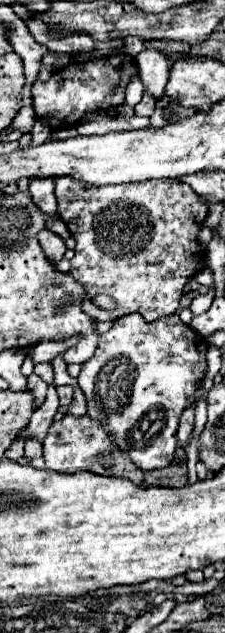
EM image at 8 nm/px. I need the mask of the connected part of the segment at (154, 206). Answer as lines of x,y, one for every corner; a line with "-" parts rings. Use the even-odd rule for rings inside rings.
62,177
54,179
54,185
60,217
76,239
75,255
70,260
70,273
86,289
88,297
84,299
82,309
96,321
110,321
128,313
140,313
150,323
158,317
176,313
186,279
206,267
206,249
196,241
198,231
204,227
208,215
208,205
202,201
202,197
198,197
188,183
178,179
154,179
142,183
94,187
90,183
-
94,295
112,297
116,307
112,311
96,307
90,303
90,297

